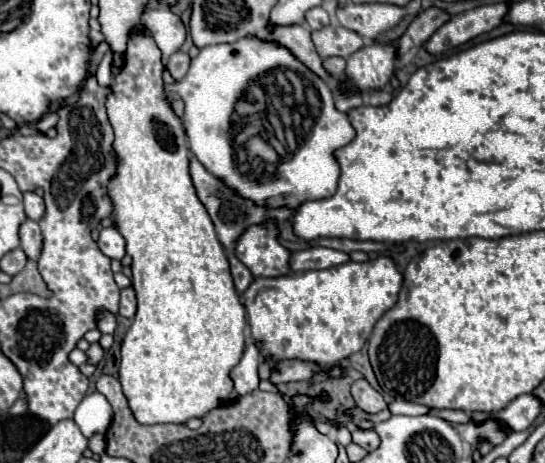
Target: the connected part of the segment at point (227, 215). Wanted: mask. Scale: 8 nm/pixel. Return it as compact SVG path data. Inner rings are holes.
M191 159L191 179L193 179L193 185L197 189L197 197L201 199L201 203L205 205L209 217L213 219L213 225L215 225L215 231L217 231L217 237L219 241L223 243L225 249L231 249L235 247L235 239L239 239L239 235L255 225L255 223L261 223L265 219L265 213L267 209L265 207L255 207L251 201L247 199L241 199L237 197L229 187L225 187L219 179L215 179L213 175L209 175L205 171L205 167L197 161L197 159Z

